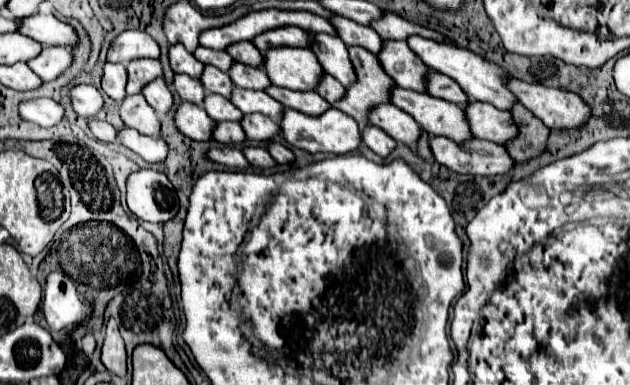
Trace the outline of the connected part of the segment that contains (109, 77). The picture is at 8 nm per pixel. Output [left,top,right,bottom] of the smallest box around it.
[102,63,128,101]

